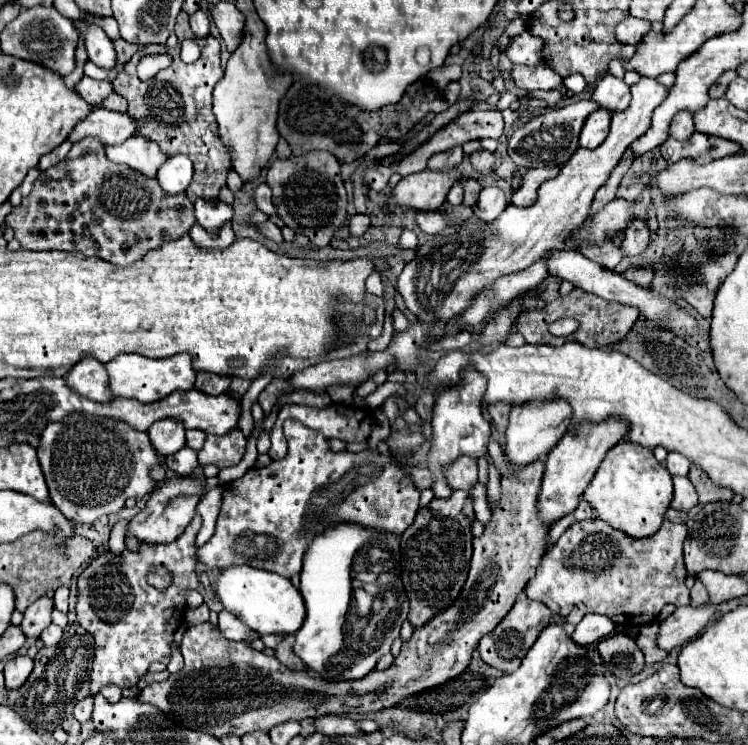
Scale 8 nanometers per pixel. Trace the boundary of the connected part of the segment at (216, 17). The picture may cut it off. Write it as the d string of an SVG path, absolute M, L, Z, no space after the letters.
M220 2L210 10L210 14L216 28L220 30L222 40L226 42L228 52L234 52L242 38L242 28L244 28L242 12L232 2Z

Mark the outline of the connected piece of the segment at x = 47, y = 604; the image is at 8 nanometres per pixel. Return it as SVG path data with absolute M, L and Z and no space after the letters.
M44 594L44 598L38 598L34 604L30 604L24 612L24 620L22 620L22 630L28 638L36 638L42 634L44 628L50 626L50 614L54 610L54 600L48 598L48 594Z

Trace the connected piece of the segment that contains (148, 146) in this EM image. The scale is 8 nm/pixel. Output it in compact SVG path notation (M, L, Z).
M134 134L120 146L108 146L106 156L110 162L126 164L132 166L132 170L140 170L140 174L144 174L146 178L156 178L158 168L168 160L154 142L140 138L138 134Z

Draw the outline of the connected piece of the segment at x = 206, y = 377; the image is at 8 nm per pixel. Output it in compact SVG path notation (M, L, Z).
M198 372L194 388L202 390L206 394L218 396L218 394L224 394L230 388L230 378L220 376L220 374L210 374L210 372Z

